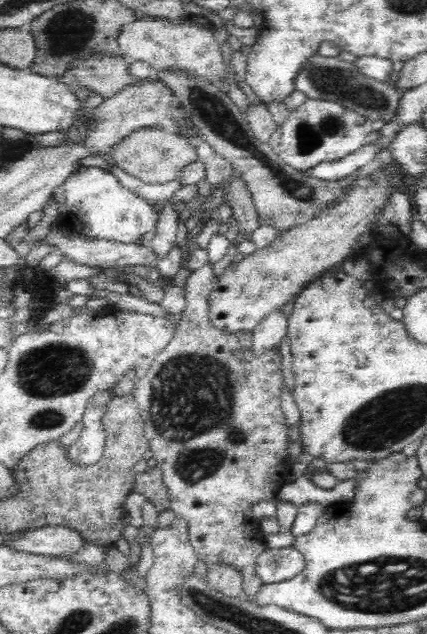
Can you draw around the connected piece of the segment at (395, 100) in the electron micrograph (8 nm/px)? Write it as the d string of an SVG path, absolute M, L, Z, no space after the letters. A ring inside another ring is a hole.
M318 53L302 69L299 77L295 78L295 86L295 90L303 92L308 99L333 101L370 120L383 120L385 124L391 123L397 117L399 103L403 97L393 85L385 85L364 77L354 62L347 62L338 57L323 58Z

